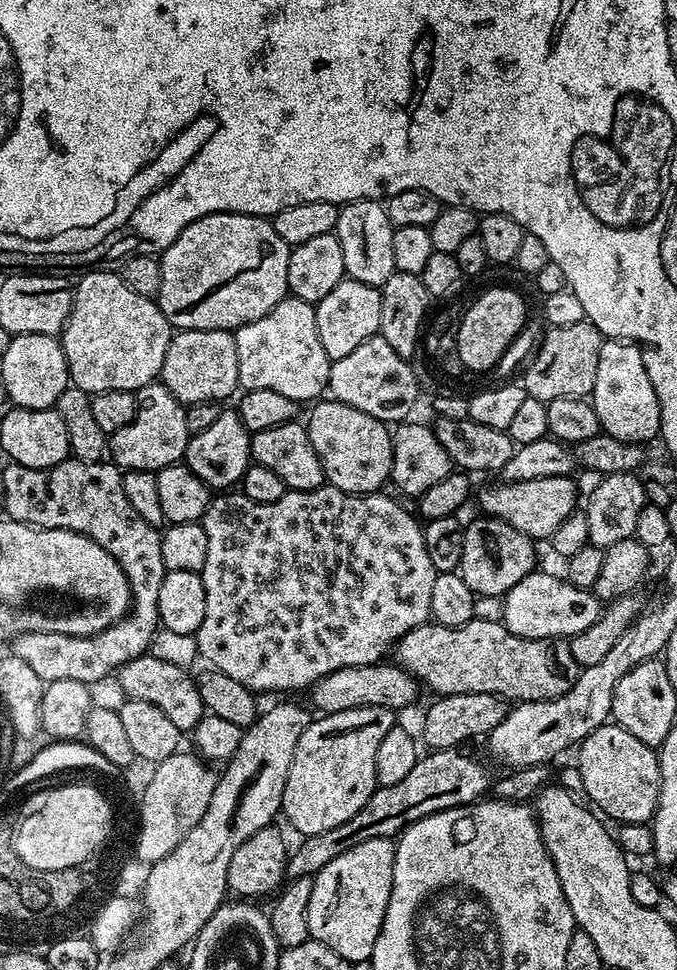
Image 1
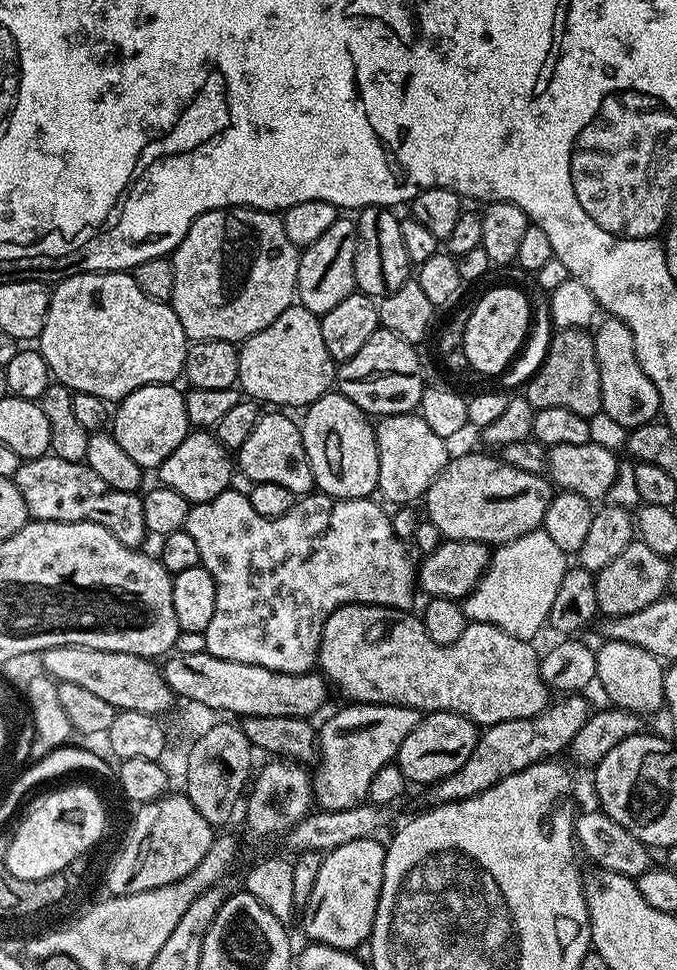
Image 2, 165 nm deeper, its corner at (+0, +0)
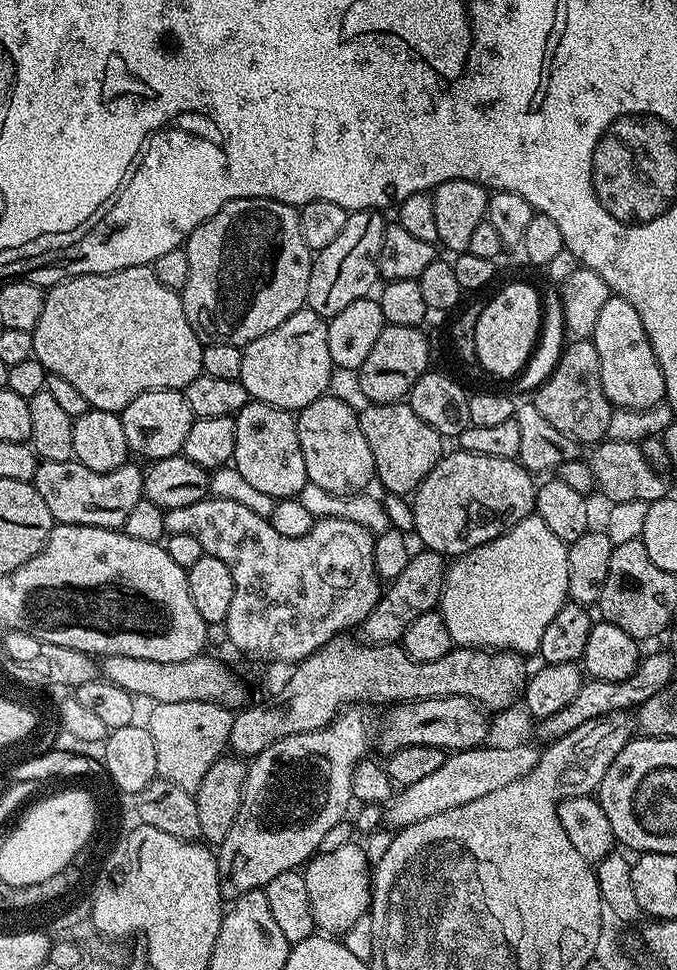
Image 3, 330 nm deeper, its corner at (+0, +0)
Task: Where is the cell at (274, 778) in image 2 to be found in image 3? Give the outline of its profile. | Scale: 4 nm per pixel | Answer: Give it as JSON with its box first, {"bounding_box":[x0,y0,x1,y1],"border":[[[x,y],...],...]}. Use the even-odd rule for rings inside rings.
{"bounding_box":[218,707,369,898],"border":[[[349,707],[322,730],[294,733],[290,738],[280,740],[276,738],[266,750],[251,757],[238,818],[234,826],[230,826],[230,834],[226,834],[218,846],[220,886],[225,897],[239,898],[247,892],[263,890],[270,878],[278,878],[278,874],[295,872],[307,865],[320,852],[320,843],[326,833],[349,815],[348,804],[353,803],[352,775],[356,765],[369,755],[368,720],[360,712],[363,711],[359,707]]]}

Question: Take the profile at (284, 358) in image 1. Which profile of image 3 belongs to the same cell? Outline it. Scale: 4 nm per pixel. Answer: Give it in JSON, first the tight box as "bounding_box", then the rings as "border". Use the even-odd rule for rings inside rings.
{"bounding_box":[241,307,334,413],"border":[[[302,307],[282,326],[278,326],[270,334],[250,342],[243,349],[244,365],[242,366],[241,382],[246,386],[249,397],[261,404],[269,404],[275,408],[285,408],[290,413],[295,413],[301,408],[310,406],[310,402],[319,400],[329,391],[332,384],[334,365],[330,358],[330,342],[328,341],[328,320],[320,316],[313,308]]]}

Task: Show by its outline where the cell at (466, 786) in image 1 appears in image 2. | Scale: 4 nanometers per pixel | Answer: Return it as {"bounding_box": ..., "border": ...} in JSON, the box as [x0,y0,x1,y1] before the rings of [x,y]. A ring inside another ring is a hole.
{"bounding_box":[431,694,590,804],"border":[[[568,694],[557,702],[549,703],[538,714],[530,718],[514,718],[510,722],[498,722],[487,725],[481,731],[480,741],[474,746],[470,758],[454,774],[436,781],[431,785],[433,801],[436,804],[449,804],[452,800],[465,800],[478,795],[482,790],[490,790],[498,782],[510,778],[510,774],[518,774],[542,760],[559,757],[560,751],[571,745],[574,734],[582,730],[588,721],[590,707],[580,694]]]}

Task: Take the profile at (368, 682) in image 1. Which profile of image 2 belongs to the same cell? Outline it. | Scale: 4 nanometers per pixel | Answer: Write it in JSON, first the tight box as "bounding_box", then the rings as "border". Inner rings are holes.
{"bounding_box":[162,652,330,718],"border":[[[209,652],[198,654],[172,654],[163,661],[162,671],[172,692],[184,702],[202,702],[205,706],[213,707],[221,714],[233,712],[236,718],[246,716],[302,716],[315,717],[315,712],[328,700],[330,685],[319,671],[286,674],[266,670],[262,666],[250,666],[246,662],[226,662],[222,658],[214,658]]]}

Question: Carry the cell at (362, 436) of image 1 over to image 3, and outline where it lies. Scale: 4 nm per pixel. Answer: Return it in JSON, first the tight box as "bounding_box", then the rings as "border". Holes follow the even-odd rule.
{"bounding_box":[296,394,376,496],"border":[[[325,394],[319,400],[310,402],[310,406],[299,409],[296,416],[296,442],[306,458],[306,474],[311,483],[322,486],[322,490],[335,496],[354,496],[363,493],[368,483],[373,483],[376,462],[370,442],[366,442],[366,434],[362,432],[357,409],[352,409],[346,401],[332,395]]]}

